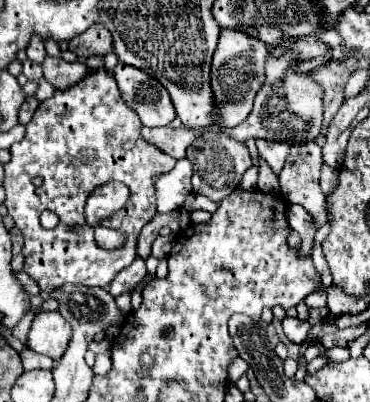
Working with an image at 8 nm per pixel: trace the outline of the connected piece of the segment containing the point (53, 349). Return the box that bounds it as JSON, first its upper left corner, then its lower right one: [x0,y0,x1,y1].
[27,312,71,360]

